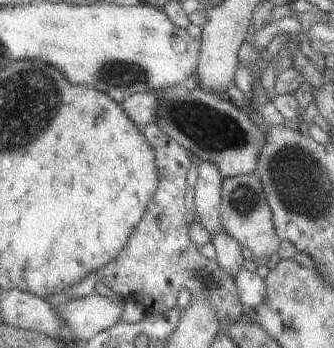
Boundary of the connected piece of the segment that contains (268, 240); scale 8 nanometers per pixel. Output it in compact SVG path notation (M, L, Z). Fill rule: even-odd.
M244 174L222 180L222 202L220 202L220 222L222 230L230 234L242 248L248 248L254 258L272 256L280 246L280 238L274 232L272 210L264 200L264 192L260 188L258 174Z

